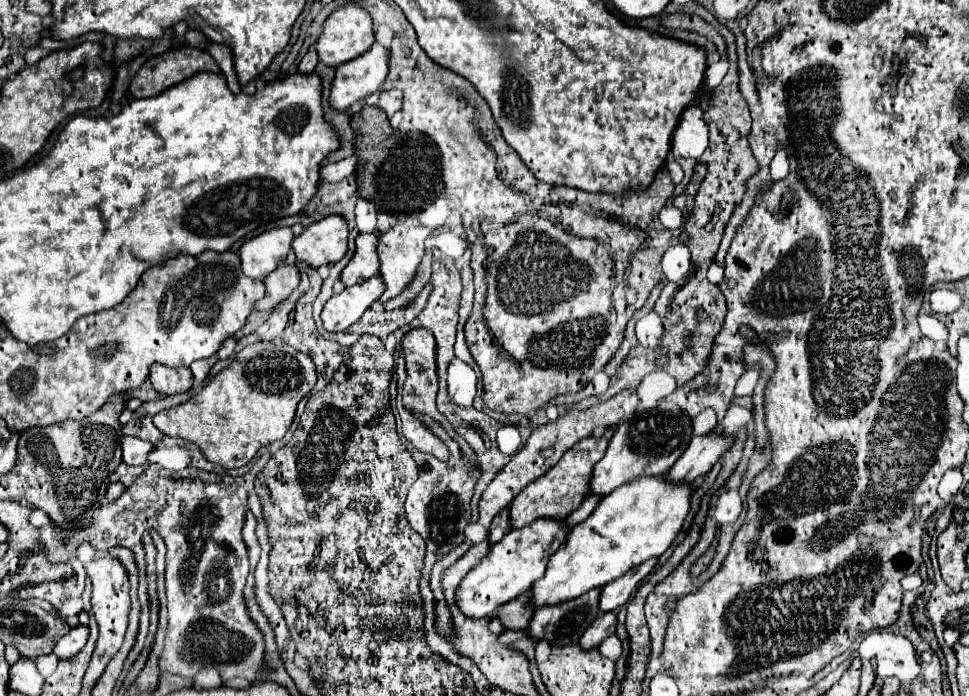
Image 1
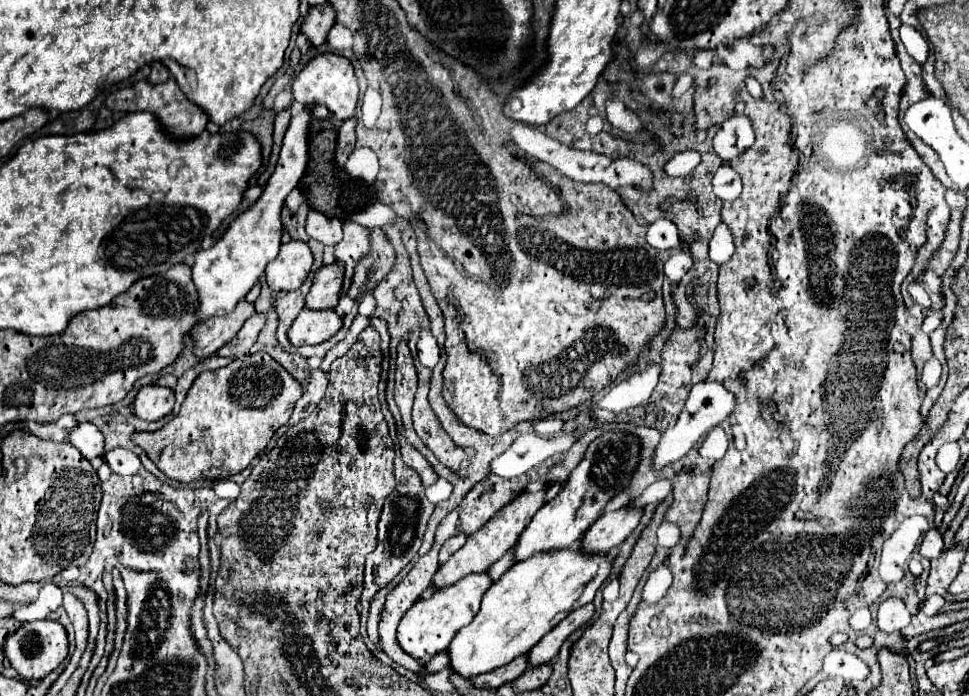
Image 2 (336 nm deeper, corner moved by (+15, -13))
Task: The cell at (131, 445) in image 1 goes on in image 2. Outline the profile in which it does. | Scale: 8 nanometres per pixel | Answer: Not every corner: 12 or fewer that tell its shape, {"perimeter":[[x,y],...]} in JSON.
{"perimeter":[[93,422],[77,424],[67,440],[87,458],[103,454]]}

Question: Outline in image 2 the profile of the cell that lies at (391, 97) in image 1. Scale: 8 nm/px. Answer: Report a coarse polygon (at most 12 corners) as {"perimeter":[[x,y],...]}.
{"perimeter":[[355,118],[345,120],[337,134],[335,162],[345,166],[355,148]]}

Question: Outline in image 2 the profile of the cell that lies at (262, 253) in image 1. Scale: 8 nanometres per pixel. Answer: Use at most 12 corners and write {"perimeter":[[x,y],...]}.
{"perimeter":[[291,118],[261,198],[191,266],[197,322],[229,314],[279,254],[309,152]]}

